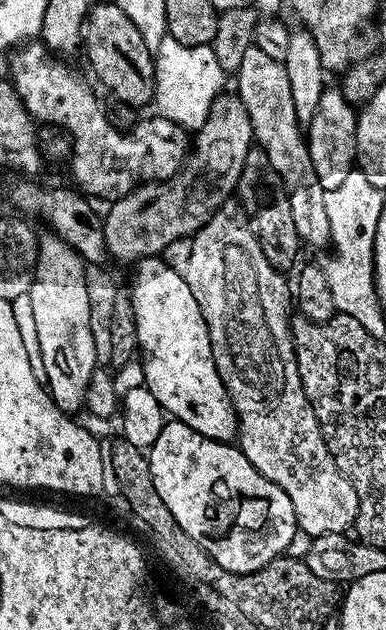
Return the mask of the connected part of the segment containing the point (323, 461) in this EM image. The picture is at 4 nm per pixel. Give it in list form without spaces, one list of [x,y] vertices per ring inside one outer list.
[[[238,201],[223,203],[219,206],[218,211],[215,212],[215,216],[200,231],[195,232],[192,238],[192,252],[189,258],[189,265],[183,271],[182,277],[189,285],[189,289],[193,289],[193,297],[197,297],[197,305],[201,309],[201,317],[205,321],[207,332],[209,333],[211,352],[213,353],[213,361],[217,365],[217,373],[229,393],[236,415],[239,416],[239,429],[237,432],[237,446],[239,450],[245,453],[245,457],[249,457],[251,464],[265,478],[273,481],[273,485],[277,485],[287,494],[289,501],[293,501],[295,522],[298,530],[314,537],[317,535],[328,535],[329,533],[344,533],[348,529],[354,528],[355,518],[359,512],[357,489],[351,484],[351,480],[341,473],[341,469],[337,469],[337,465],[327,448],[327,443],[323,440],[323,430],[320,429],[317,417],[313,413],[313,405],[301,385],[301,373],[299,372],[297,357],[295,356],[295,343],[291,340],[291,320],[293,315],[292,284],[291,287],[287,284],[288,276],[284,272],[277,270],[273,265],[269,265],[269,261],[265,257],[265,253],[261,249],[261,245],[257,241],[251,225],[247,221],[247,214],[243,212],[243,206]]]

